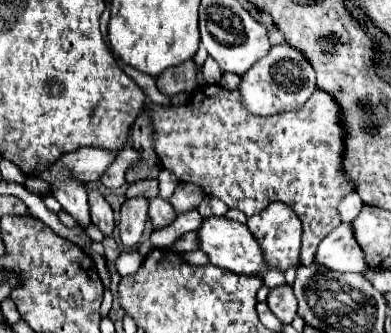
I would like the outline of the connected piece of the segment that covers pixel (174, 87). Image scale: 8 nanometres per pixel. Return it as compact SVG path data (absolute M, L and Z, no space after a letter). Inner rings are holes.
M186 60L182 64L162 72L162 76L156 78L156 86L164 96L174 96L180 92L192 92L196 88L194 60Z

